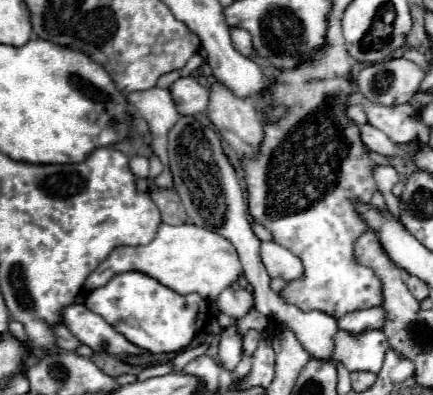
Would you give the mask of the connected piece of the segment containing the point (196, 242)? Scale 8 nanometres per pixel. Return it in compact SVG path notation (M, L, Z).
M162 223L158 227L156 237L146 243L146 245L136 245L136 247L118 247L110 253L106 261L102 261L96 271L92 271L84 283L86 291L98 289L106 285L114 275L118 273L128 273L128 271L140 271L168 289L186 295L186 293L198 293L206 301L214 301L218 293L238 281L242 273L240 259L236 255L234 245L224 239L222 235L208 231L198 225L166 225Z

